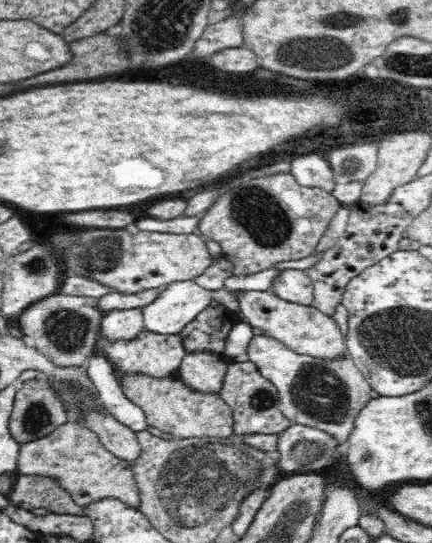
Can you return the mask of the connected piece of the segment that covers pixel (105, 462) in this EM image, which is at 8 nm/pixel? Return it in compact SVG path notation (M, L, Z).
M73 420L55 428L47 437L21 444L18 474L57 480L57 484L81 507L97 503L103 498L113 498L140 509L141 498L132 465L115 457L94 431Z

